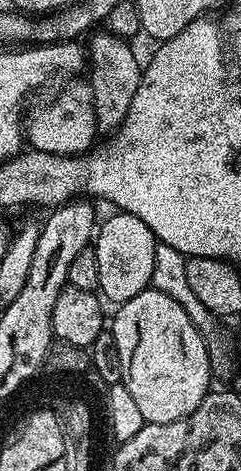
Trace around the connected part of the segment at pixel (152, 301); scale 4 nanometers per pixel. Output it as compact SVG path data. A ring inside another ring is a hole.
M150 288L139 292L131 300L120 303L116 307L117 315L113 318L111 329L115 336L115 344L119 348L121 361L121 376L123 384L131 392L135 404L147 424L171 424L199 408L206 394L210 393L209 378L209 348L206 339L201 339L195 323L189 319L189 314L182 303L176 302L171 296Z

